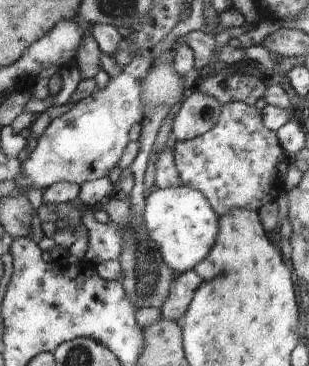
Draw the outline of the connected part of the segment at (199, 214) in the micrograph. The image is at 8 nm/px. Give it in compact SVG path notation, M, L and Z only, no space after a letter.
M185 185L155 189L147 197L142 215L163 261L177 273L194 270L197 263L208 257L219 237L220 217L213 211L207 197Z

